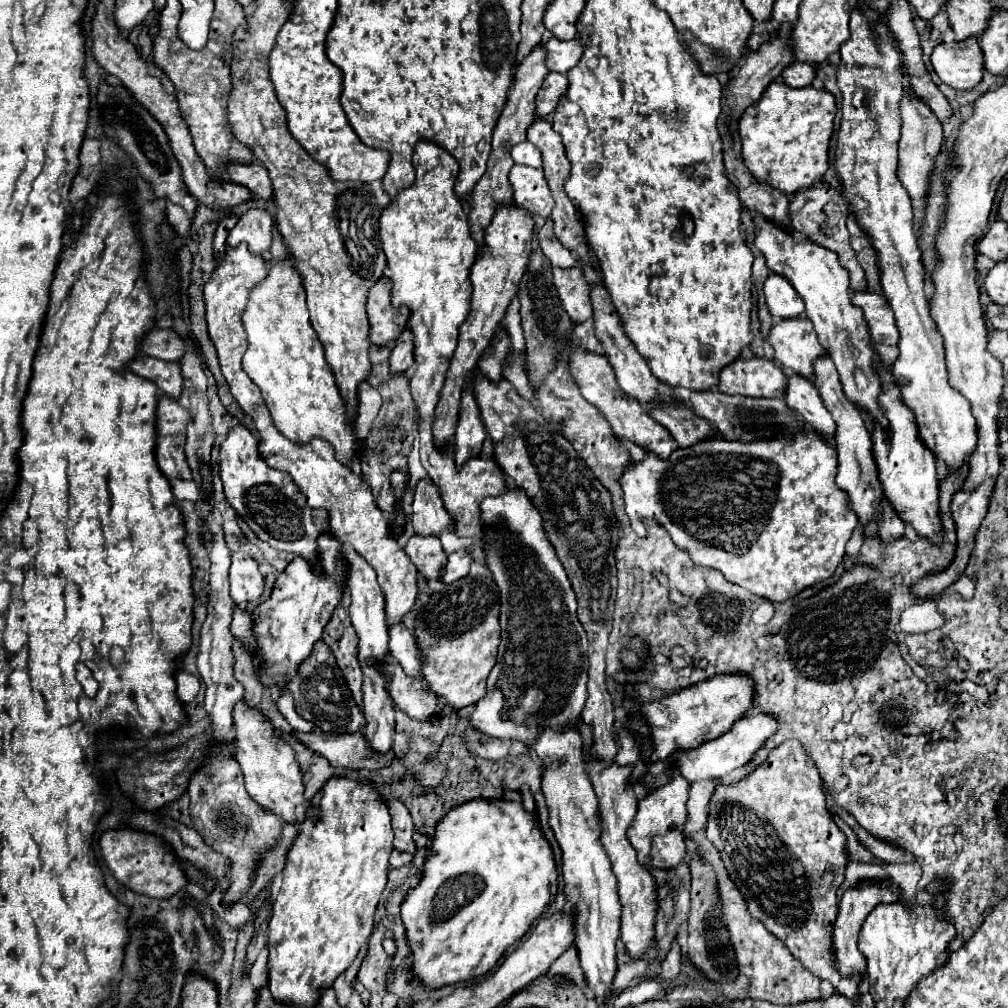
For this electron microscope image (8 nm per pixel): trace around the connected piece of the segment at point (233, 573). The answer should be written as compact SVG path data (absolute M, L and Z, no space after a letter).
M244 552L232 554L230 566L230 596L236 604L258 600L264 592L264 576L258 570L258 562Z

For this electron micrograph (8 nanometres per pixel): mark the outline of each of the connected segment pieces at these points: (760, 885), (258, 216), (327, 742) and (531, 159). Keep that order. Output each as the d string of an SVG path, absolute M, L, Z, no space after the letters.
M786 740L784 744L780 744L778 748L774 748L768 758L746 778L742 778L736 784L718 784L712 792L710 798L710 812L708 812L708 822L706 822L706 838L714 844L714 848L720 852L720 858L728 870L728 874L732 876L732 882L736 884L736 888L740 888L746 904L748 904L748 912L752 916L756 916L774 936L778 936L788 950L796 956L796 960L800 960L814 976L828 980L834 990L846 998L856 998L858 996L858 984L860 984L860 976L842 976L834 964L832 964L832 920L836 918L836 890L838 886L844 882L844 870L846 870L846 836L838 830L838 826L834 824L832 816L826 810L826 802L824 802L824 792L822 792L822 780L820 774L816 770L816 766L812 764L812 760L806 756L802 744L798 740Z
M252 208L240 216L238 224L230 230L226 244L236 248L240 242L246 242L252 254L262 254L272 244L272 226L274 222L266 210Z
M310 732L310 734L298 734L298 740L316 754L324 756L334 768L382 770L390 766L390 762L396 758L394 750L390 750L388 754L374 752L370 744L364 740L362 732L354 734Z
M522 142L522 144L516 144L510 152L514 164L522 164L522 166L532 166L532 168L542 168L542 156L540 156L540 150L530 144L530 142Z

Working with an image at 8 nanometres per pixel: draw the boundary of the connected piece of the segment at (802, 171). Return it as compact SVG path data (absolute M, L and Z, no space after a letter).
M790 64L784 68L782 78L786 84L782 80L772 82L762 98L744 112L738 122L738 134L750 174L784 194L796 194L800 188L820 182L830 166L828 148L834 132L836 102L830 92L810 86L816 78L816 70L810 64Z

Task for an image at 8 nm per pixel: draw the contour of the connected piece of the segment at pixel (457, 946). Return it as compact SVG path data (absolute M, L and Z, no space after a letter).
M476 798L452 808L436 826L430 854L420 884L404 898L402 920L414 954L414 978L430 988L440 988L490 972L502 954L520 942L532 922L550 908L558 892L558 872L548 840L520 802L506 802L502 810L492 800Z

